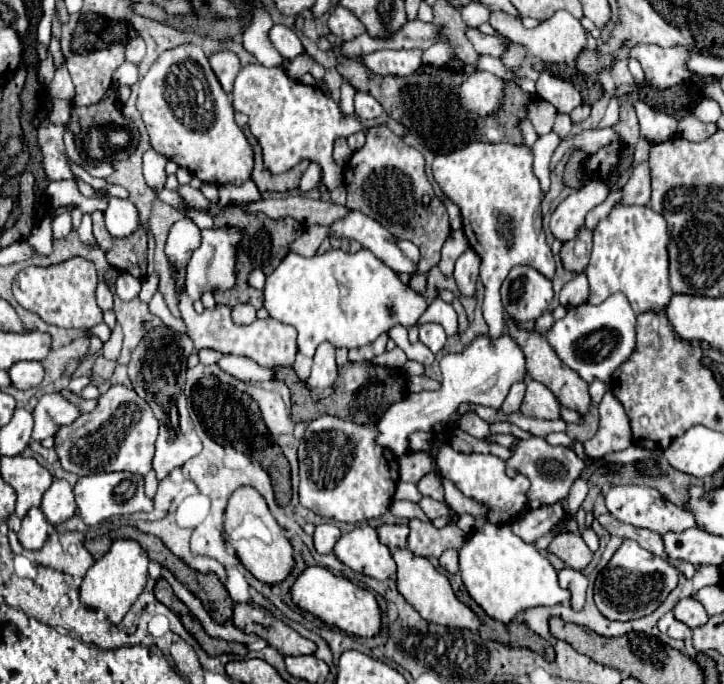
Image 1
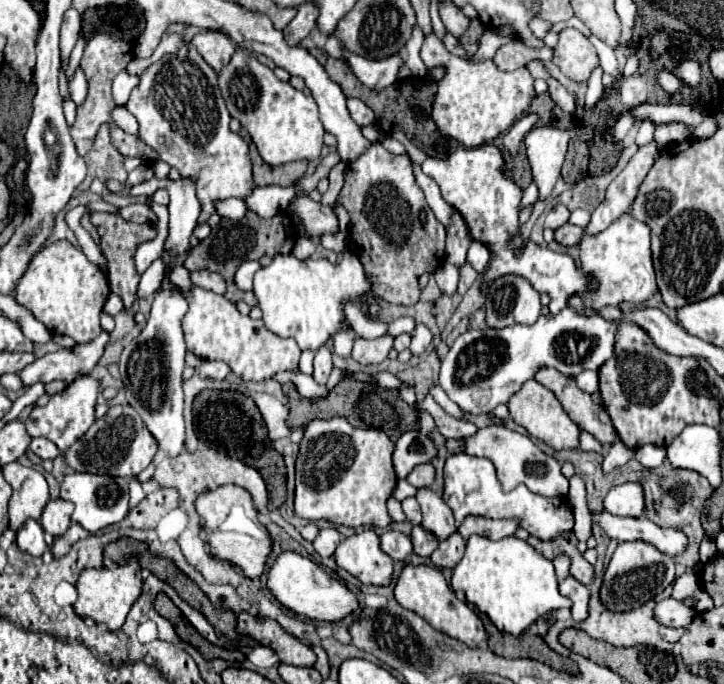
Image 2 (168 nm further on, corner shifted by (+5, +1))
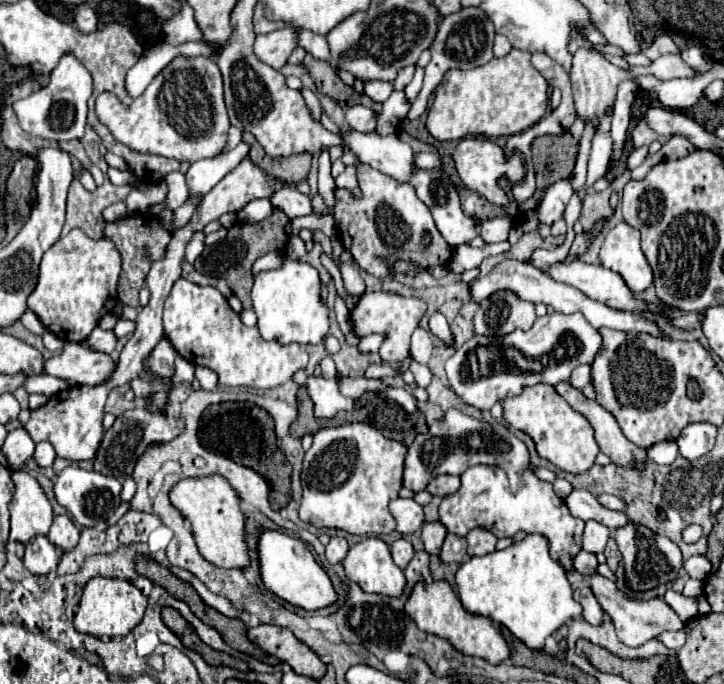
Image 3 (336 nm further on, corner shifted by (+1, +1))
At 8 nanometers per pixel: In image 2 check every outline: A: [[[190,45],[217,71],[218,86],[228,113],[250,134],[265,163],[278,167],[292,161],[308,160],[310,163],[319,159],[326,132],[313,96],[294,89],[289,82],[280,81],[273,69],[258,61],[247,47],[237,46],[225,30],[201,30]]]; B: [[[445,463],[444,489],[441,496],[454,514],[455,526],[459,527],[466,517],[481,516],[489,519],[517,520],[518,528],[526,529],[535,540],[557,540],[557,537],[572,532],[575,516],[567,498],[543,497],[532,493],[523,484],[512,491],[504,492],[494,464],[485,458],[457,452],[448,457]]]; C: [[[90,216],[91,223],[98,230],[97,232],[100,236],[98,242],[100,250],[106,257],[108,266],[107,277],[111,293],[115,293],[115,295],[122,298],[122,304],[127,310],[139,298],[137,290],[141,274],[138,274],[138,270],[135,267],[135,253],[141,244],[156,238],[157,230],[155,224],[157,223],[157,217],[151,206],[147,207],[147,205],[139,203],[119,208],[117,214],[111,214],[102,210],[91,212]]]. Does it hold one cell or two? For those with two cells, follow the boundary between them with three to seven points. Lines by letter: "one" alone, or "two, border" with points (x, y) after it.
A: two, border (237, 46), (229, 60), (218, 72)
B: one
C: two, border (117, 214), (133, 222), (147, 221), (154, 226)

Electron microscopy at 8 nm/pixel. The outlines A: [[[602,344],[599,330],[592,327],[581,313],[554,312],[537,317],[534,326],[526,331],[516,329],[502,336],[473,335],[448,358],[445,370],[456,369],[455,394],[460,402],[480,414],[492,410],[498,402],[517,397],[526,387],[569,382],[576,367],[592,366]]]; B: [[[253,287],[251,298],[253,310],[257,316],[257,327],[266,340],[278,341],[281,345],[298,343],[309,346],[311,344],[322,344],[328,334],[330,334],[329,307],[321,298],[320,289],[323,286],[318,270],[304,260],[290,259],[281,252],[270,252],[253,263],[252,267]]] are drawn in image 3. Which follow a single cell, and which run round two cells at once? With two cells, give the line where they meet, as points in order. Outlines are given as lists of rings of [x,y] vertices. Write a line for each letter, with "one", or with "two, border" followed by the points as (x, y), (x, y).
A: one
B: two, border (284, 256), (279, 266), (261, 270), (253, 278)

